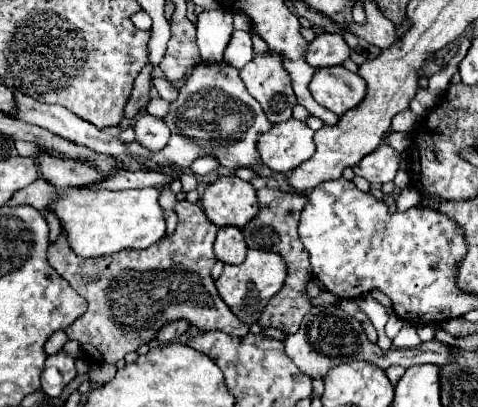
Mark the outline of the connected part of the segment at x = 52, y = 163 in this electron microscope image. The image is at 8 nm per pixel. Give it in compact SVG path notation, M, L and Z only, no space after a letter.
M42 153L36 161L42 169L44 179L56 187L84 187L84 185L100 183L102 179L106 179L100 171L92 169L90 163L64 161L48 153Z

